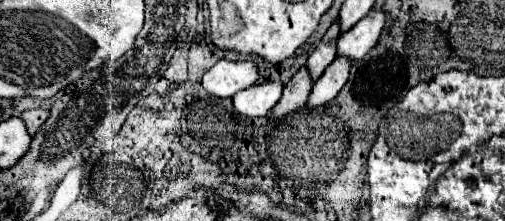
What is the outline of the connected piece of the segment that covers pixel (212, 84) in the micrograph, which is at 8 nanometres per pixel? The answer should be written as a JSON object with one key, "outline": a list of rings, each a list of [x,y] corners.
{"outline":[[[220,60],[202,78],[202,86],[216,98],[228,98],[256,84],[258,66],[252,60]]]}

